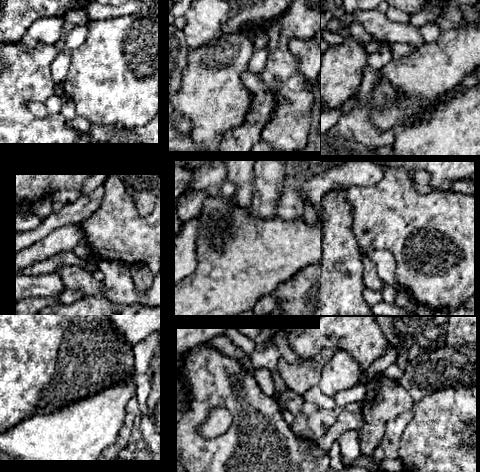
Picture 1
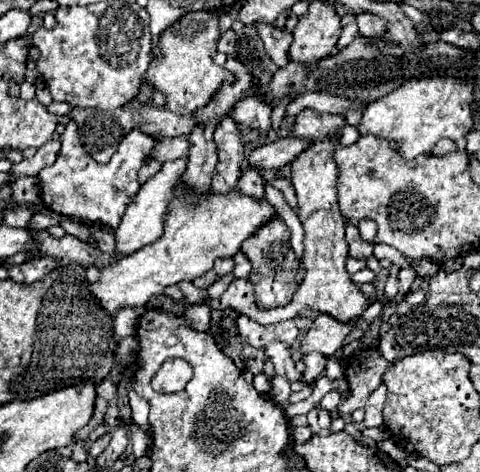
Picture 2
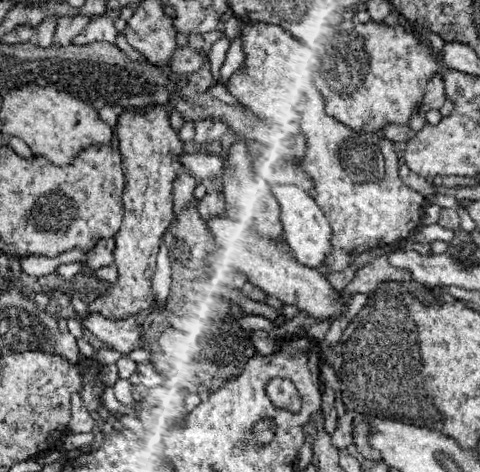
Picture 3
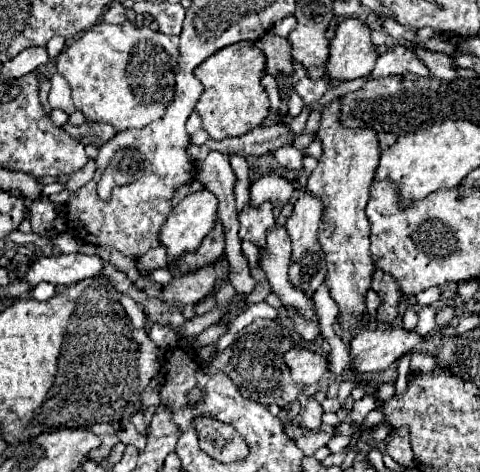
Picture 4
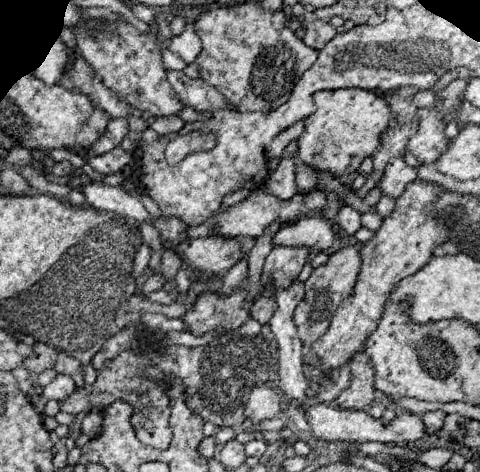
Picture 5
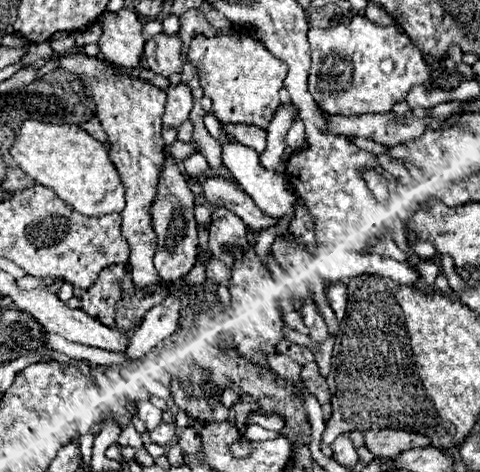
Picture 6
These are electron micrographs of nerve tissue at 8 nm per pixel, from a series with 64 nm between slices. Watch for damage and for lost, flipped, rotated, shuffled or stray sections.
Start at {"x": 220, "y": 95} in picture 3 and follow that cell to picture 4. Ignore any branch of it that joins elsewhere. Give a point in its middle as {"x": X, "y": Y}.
{"x": 297, "y": 125}

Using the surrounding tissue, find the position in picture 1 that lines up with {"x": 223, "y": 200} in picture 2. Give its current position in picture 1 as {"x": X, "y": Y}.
{"x": 263, "y": 233}

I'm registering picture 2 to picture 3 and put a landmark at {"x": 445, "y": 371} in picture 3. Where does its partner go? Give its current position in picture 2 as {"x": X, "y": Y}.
{"x": 8, "y": 343}

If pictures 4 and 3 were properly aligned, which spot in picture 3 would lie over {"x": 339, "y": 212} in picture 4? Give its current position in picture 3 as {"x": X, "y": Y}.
{"x": 151, "y": 187}

